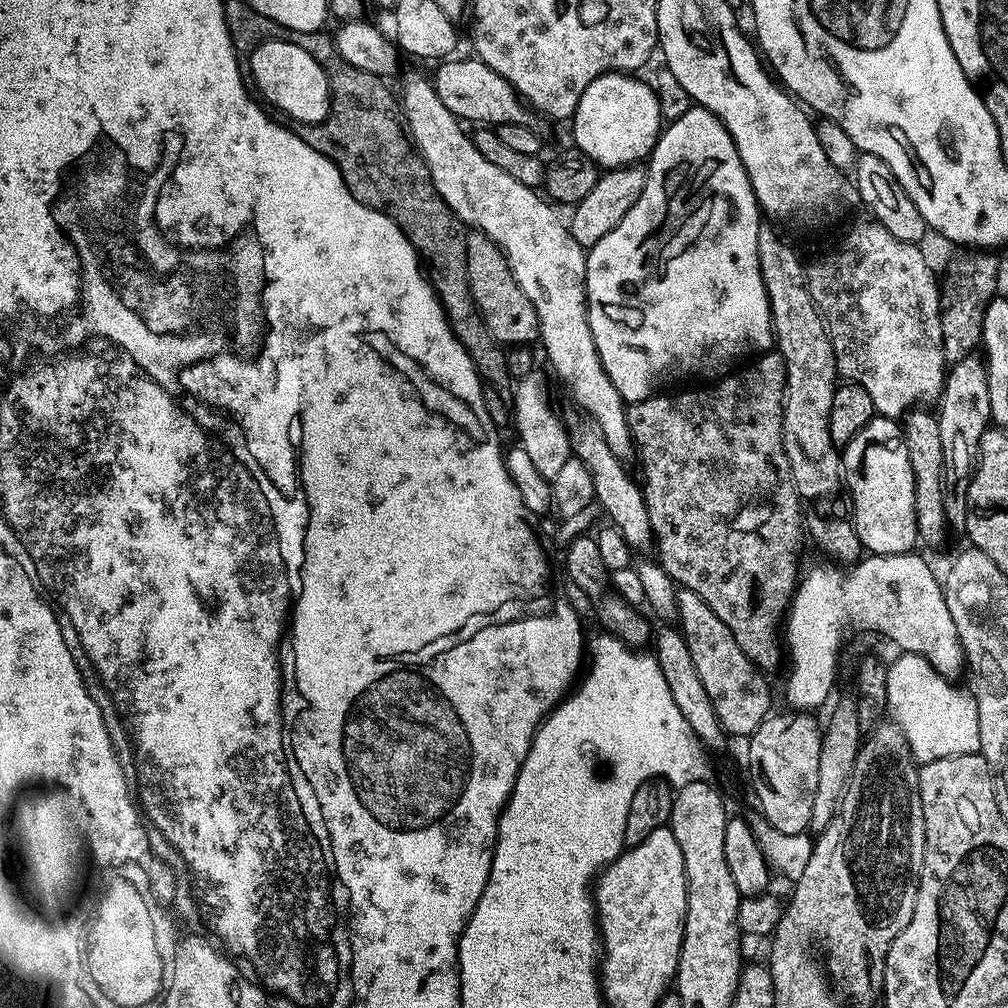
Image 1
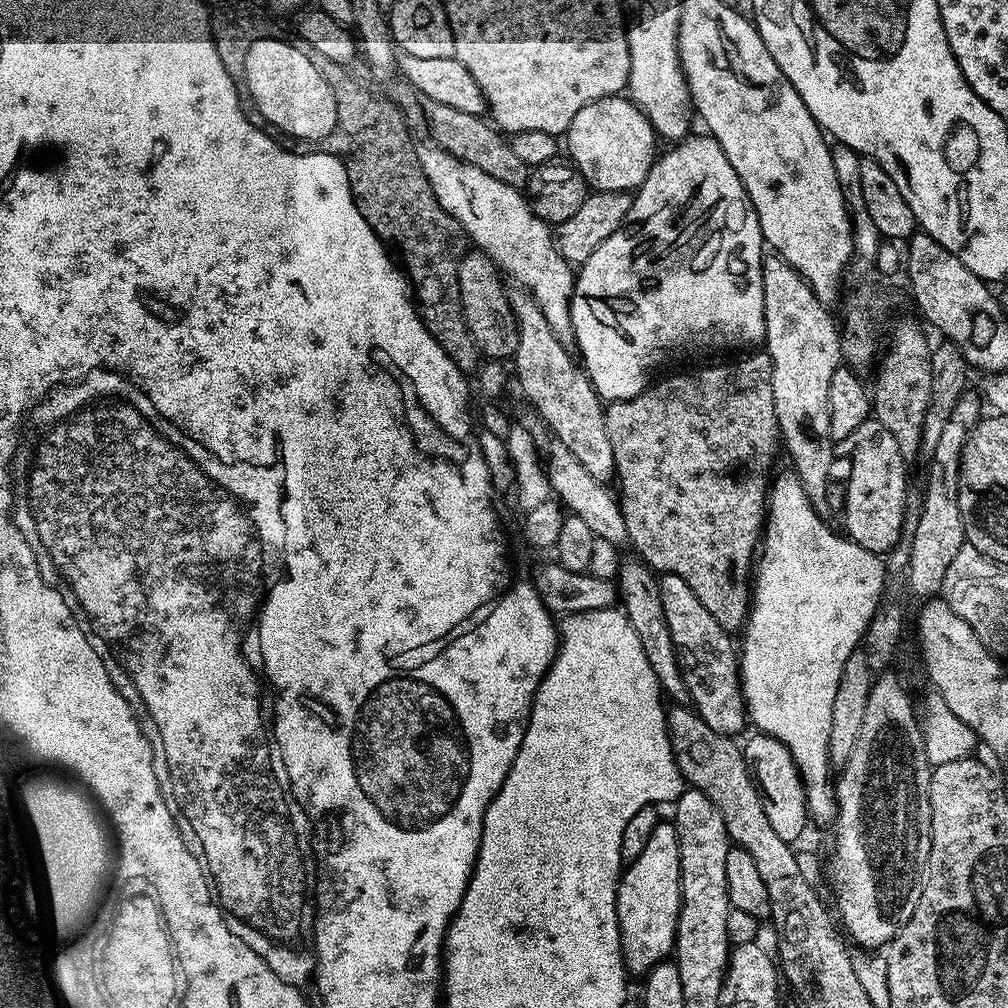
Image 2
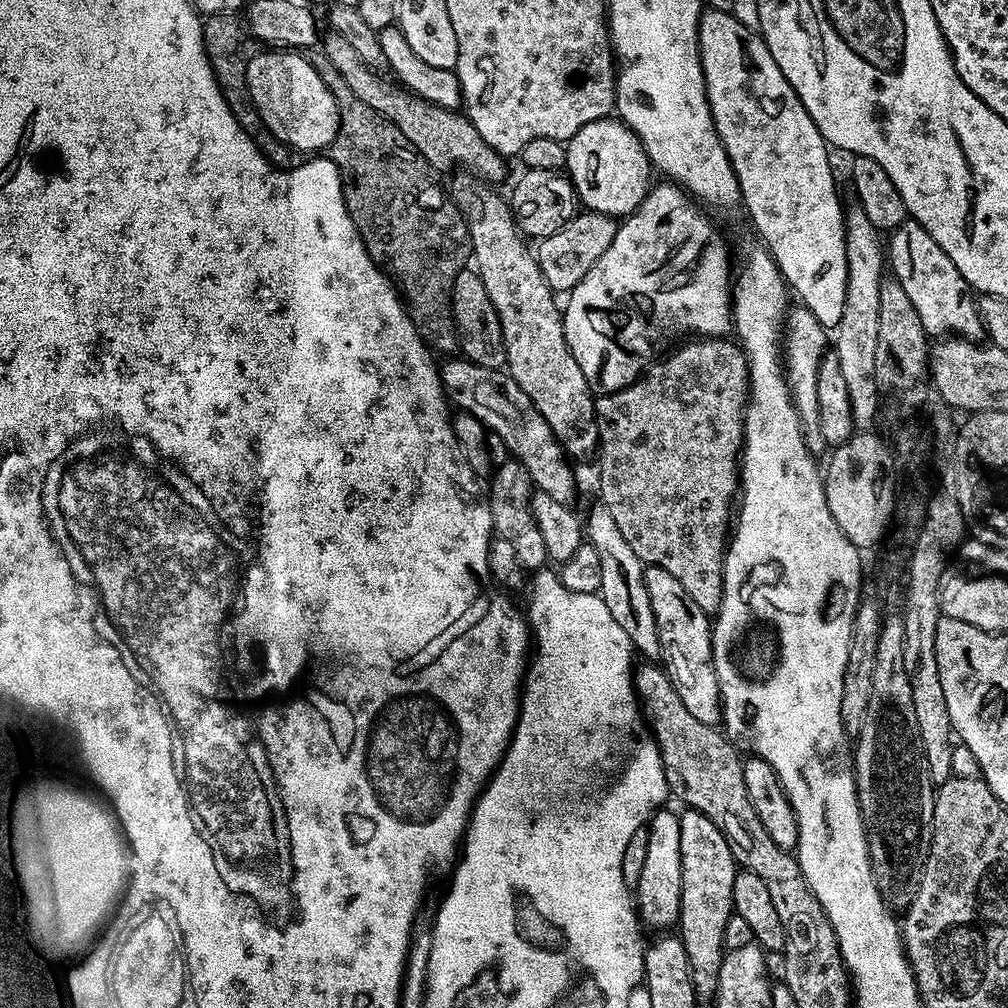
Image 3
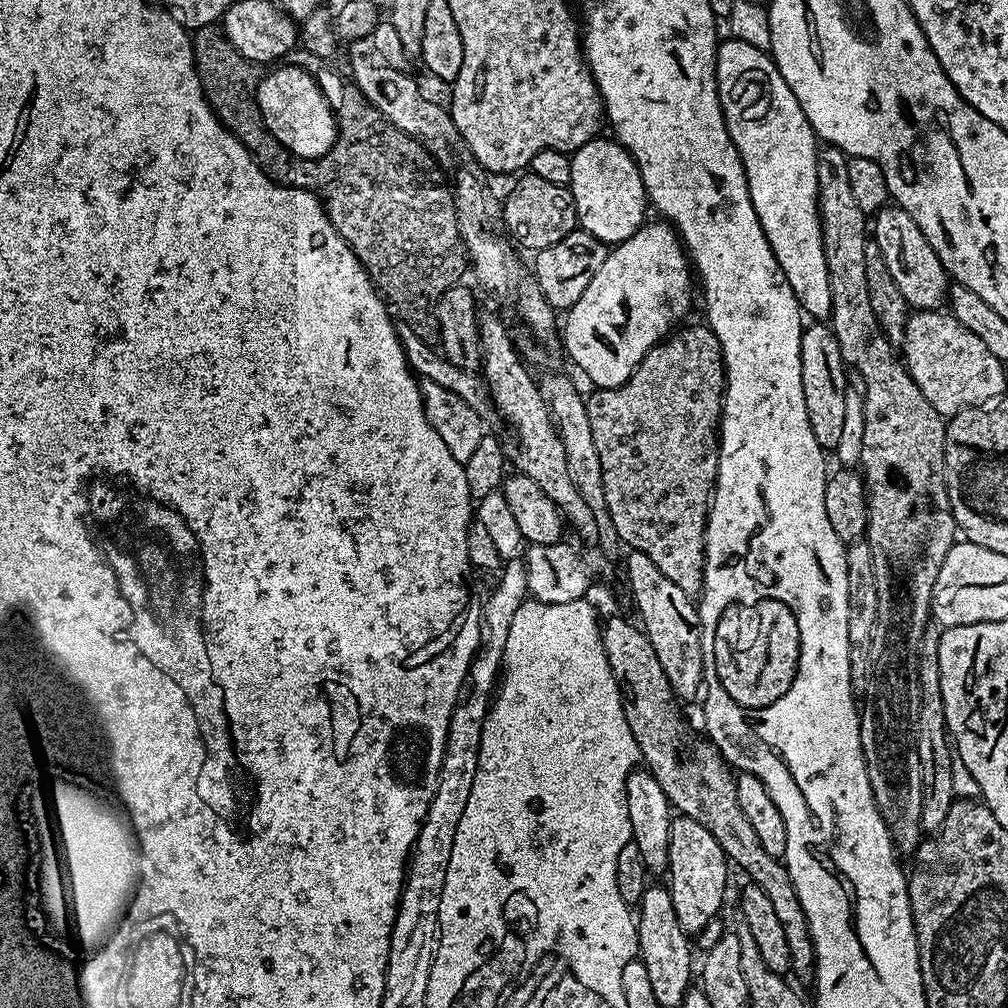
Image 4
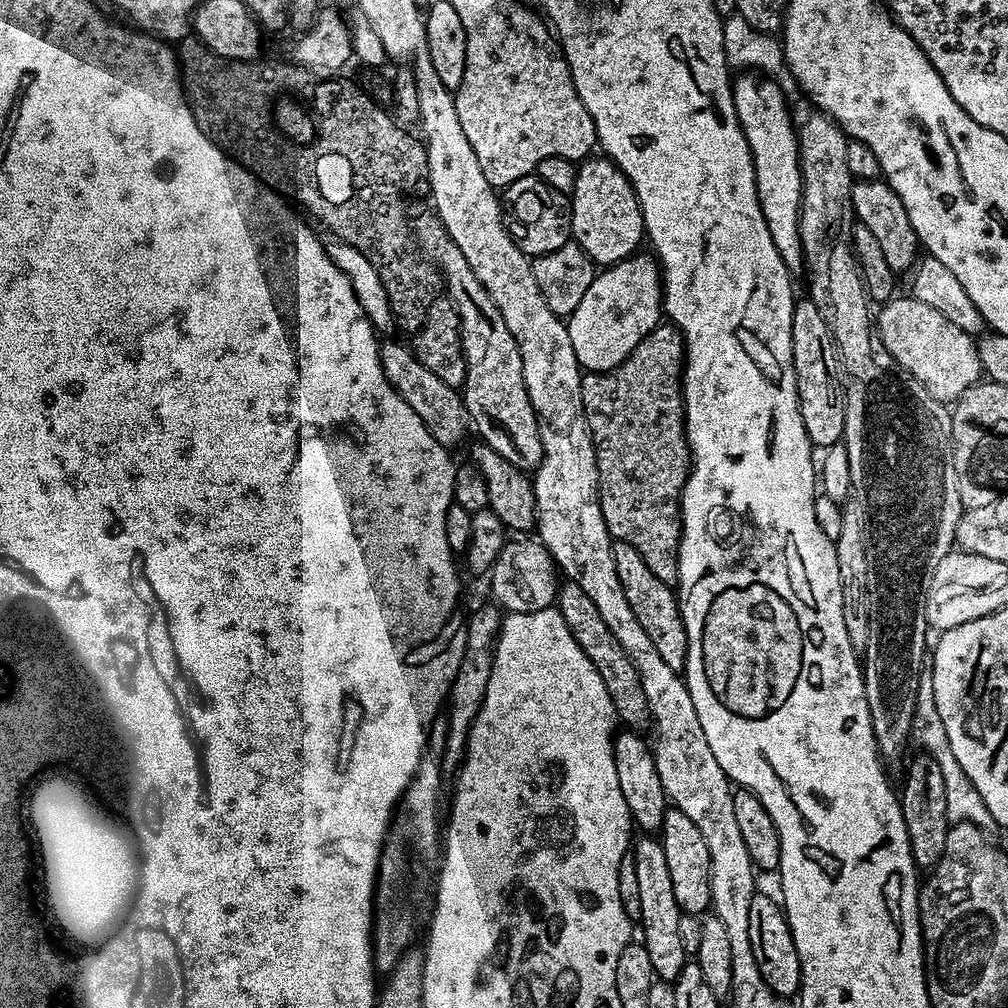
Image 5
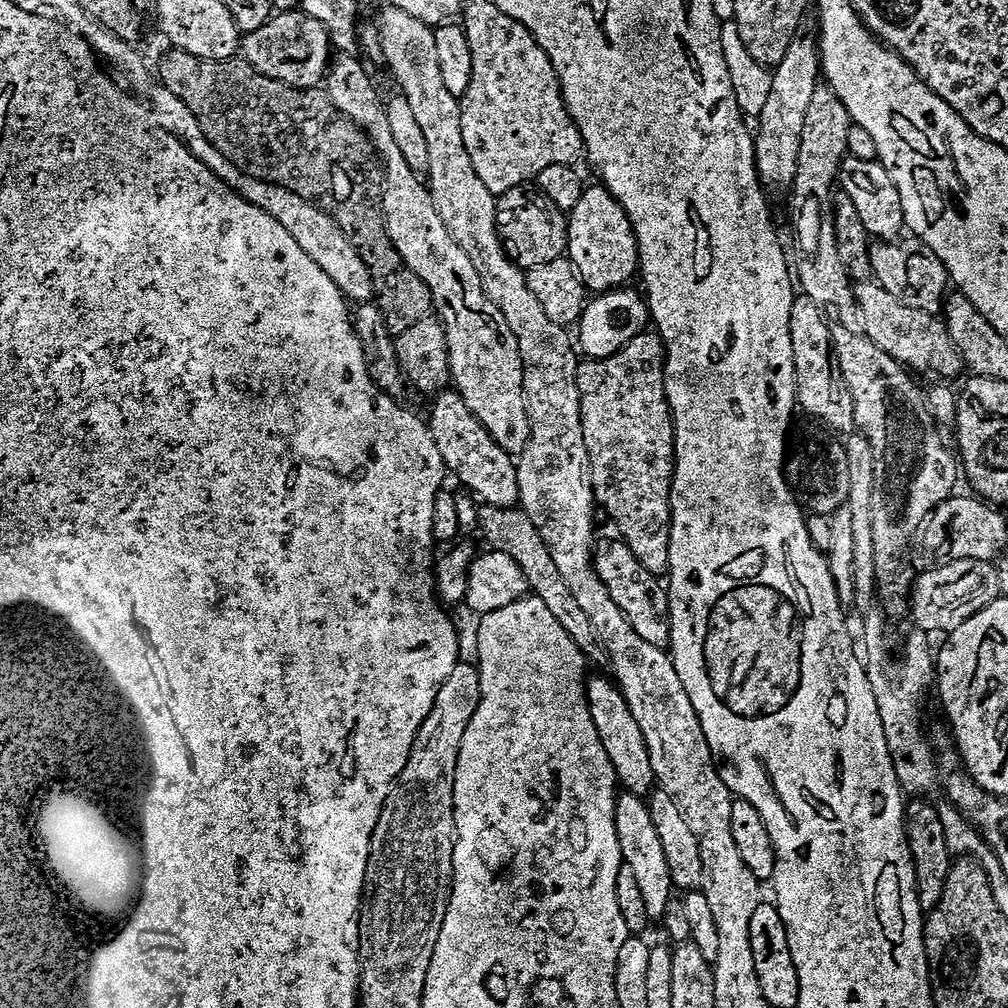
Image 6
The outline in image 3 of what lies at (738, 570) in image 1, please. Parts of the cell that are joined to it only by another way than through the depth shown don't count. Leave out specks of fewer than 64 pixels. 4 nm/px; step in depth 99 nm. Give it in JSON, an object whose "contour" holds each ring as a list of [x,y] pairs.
{"contour":[[[696,338],[691,342],[665,360],[657,359],[627,388],[595,397],[600,435],[600,500],[604,503],[603,511],[614,518],[614,526],[622,530],[622,538],[630,542],[630,550],[638,554],[645,566],[661,568],[678,578],[686,594],[704,612],[715,614],[721,611],[724,598],[730,513],[742,484],[744,418],[750,400],[750,377],[748,357],[735,339]]]}

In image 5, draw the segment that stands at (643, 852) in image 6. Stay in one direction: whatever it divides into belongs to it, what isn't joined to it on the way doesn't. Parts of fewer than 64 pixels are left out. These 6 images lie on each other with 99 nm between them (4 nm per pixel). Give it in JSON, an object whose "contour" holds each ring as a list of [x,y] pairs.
{"contour":[[[644,834],[639,837],[635,843],[631,845],[630,855],[636,861],[634,862],[634,871],[638,877],[638,895],[640,895],[642,910],[640,911],[640,919],[638,921],[638,928],[644,931],[642,943],[646,954],[650,954],[650,966],[653,973],[661,981],[675,982],[678,974],[682,970],[682,966],[686,962],[686,954],[682,950],[682,938],[678,935],[678,922],[681,918],[680,907],[678,906],[678,898],[674,898],[674,885],[670,882],[670,866],[666,866],[666,850],[663,843],[655,835]]]}

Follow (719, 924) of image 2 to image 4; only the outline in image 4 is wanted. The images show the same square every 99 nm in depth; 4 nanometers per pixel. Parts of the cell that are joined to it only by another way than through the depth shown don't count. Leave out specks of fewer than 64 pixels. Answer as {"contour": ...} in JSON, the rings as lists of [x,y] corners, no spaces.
{"contour":[[[677,815],[673,819],[667,872],[676,872],[676,884],[670,889],[674,904],[717,904],[723,909],[726,904],[724,891],[728,888],[728,868],[730,861],[710,829],[689,816]]]}

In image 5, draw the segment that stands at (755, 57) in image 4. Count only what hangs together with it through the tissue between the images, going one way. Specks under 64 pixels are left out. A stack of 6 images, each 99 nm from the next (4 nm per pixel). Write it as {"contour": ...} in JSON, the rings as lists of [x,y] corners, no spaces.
{"contour":[[[755,70],[745,71],[733,79],[732,97],[740,129],[744,131],[744,137],[752,151],[758,202],[762,206],[766,226],[770,226],[770,238],[774,238],[774,246],[778,246],[778,254],[782,254],[782,262],[789,273],[797,274],[796,272],[805,271],[804,251],[800,241],[800,141],[794,124],[792,128],[792,116],[788,113],[784,92],[775,82],[771,75]]]}

